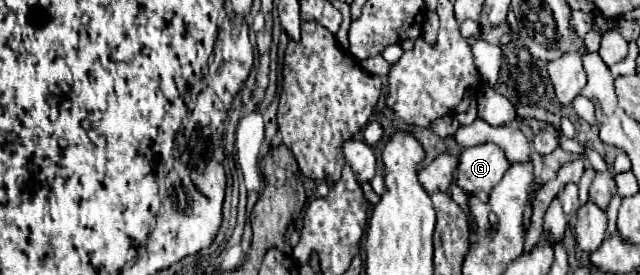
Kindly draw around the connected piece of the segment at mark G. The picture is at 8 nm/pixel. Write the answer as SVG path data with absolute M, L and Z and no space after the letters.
M496 144L464 148L460 154L456 184L466 192L466 196L488 200L490 190L502 180L510 166L510 160Z

